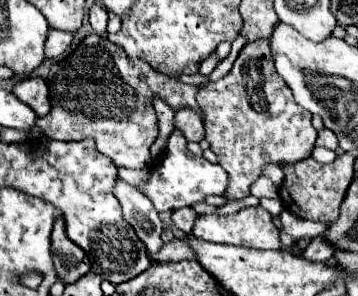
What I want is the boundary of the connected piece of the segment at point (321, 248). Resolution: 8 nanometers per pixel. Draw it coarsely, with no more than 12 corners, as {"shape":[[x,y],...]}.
{"shape":[[313,238],[303,258],[324,262],[333,256],[334,247],[325,238]]}

